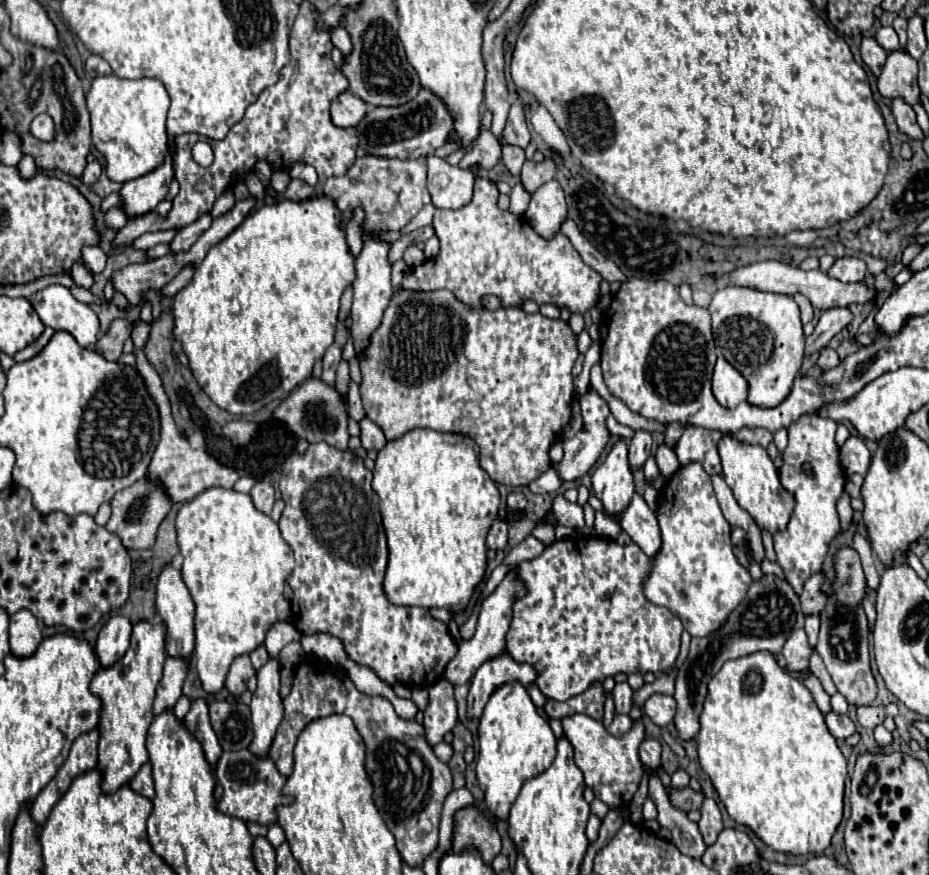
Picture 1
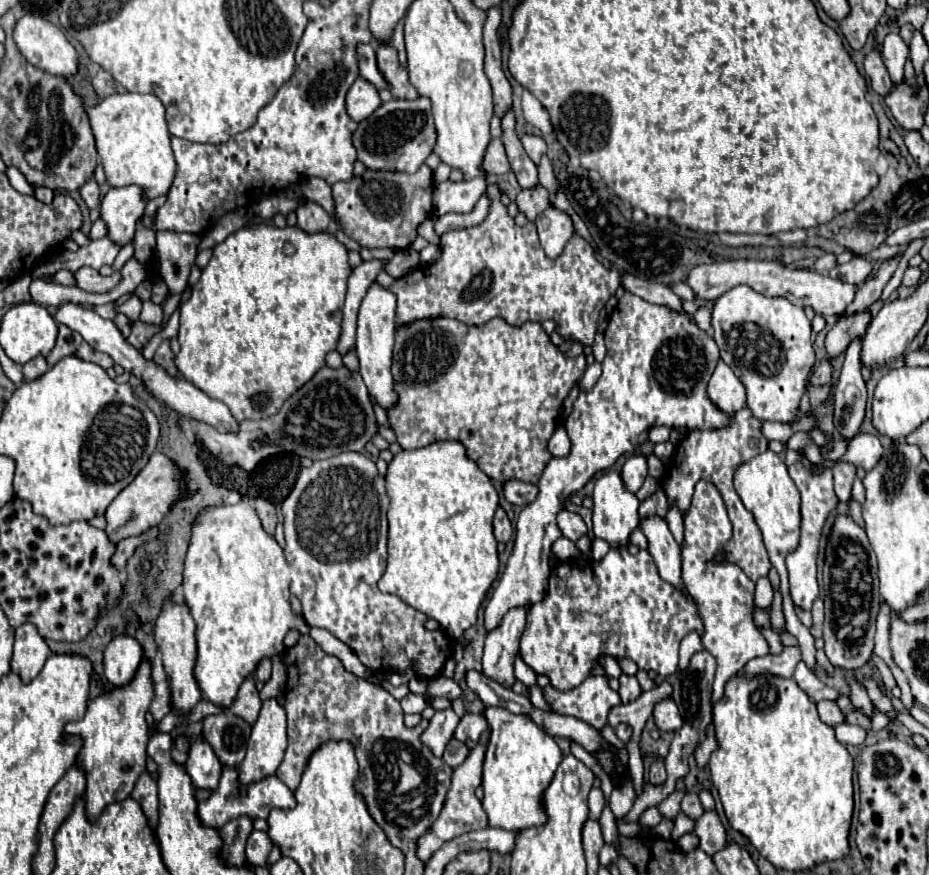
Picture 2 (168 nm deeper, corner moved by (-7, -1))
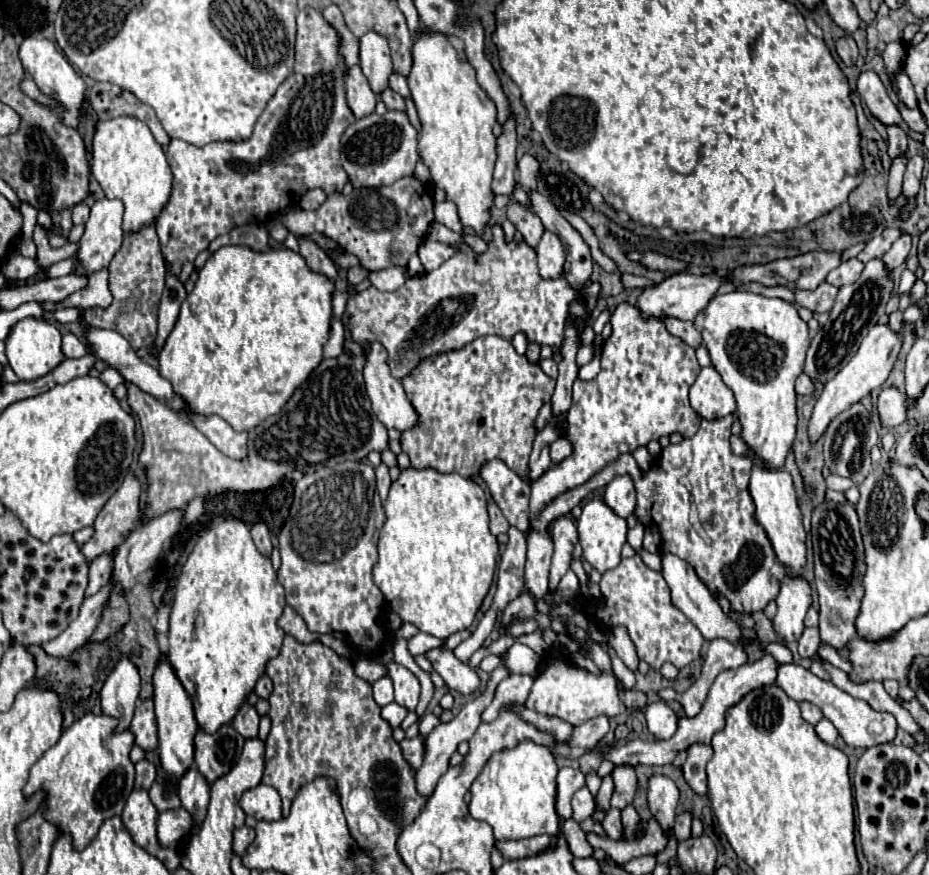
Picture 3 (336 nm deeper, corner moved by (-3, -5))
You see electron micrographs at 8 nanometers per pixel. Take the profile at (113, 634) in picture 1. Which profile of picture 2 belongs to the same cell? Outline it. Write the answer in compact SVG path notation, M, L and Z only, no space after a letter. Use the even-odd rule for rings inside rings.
M130 635L114 637L104 649L104 675L112 685L124 685L136 673L142 661L142 647Z

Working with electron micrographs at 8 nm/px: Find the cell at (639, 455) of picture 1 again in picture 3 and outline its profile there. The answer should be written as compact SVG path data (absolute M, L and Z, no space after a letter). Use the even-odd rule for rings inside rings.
M628 475L616 477L608 487L602 491L602 501L618 515L618 517L628 517L634 507L636 507L636 489L634 483Z

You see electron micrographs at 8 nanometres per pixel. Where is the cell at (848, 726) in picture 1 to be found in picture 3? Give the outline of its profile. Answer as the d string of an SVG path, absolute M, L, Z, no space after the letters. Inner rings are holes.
M800 701L798 705L800 705L800 711L802 711L802 717L804 717L808 723L812 723L812 725L816 725L816 723L824 717L822 711L820 711L816 705L808 703L808 701Z

